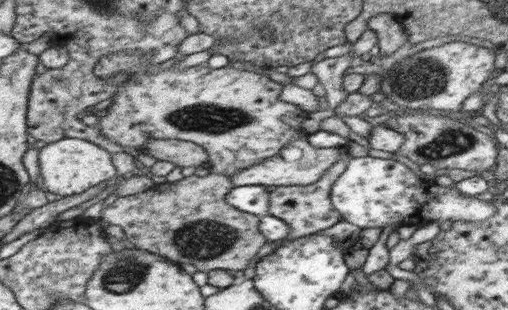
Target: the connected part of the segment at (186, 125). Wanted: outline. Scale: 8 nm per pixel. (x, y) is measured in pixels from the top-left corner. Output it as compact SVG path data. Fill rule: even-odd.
M115 51L108 57L102 57L94 67L94 73L102 79L118 71L131 71L129 81L124 81L118 93L110 97L112 105L99 114L96 124L102 135L122 147L141 150L151 139L190 141L204 147L208 155L206 164L214 167L210 170L213 174L228 178L240 169L255 165L258 160L278 155L298 133L300 121L308 115L304 111L302 117L299 107L280 100L281 83L256 72L235 69L230 64L217 69L199 64L180 71L169 67L153 73L154 66L158 64L150 65L146 57ZM240 111L242 115L238 115Z

